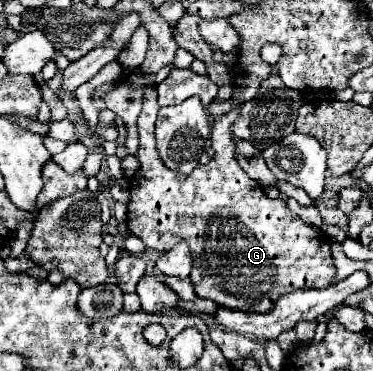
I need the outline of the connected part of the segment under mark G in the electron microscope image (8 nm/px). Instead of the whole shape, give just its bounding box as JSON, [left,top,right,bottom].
[127,91,336,313]

